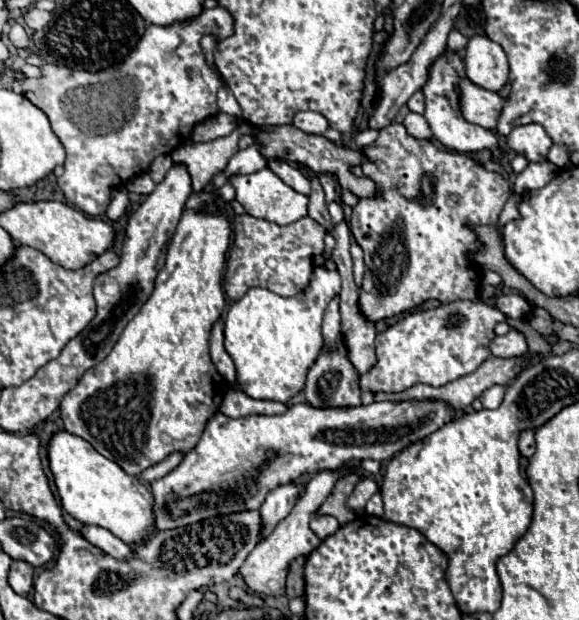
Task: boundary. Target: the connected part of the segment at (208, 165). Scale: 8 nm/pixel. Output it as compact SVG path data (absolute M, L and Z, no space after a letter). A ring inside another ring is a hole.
M243 123L227 137L219 137L209 143L183 143L171 153L171 157L175 163L187 165L187 171L193 179L193 191L201 191L207 181L211 181L217 173L223 173L231 155L239 150L239 137L249 131L253 129Z

